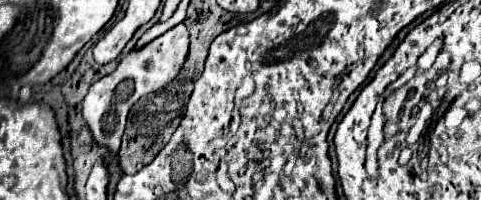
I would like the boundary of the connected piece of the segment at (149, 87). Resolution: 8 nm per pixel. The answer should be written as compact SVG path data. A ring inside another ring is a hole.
M181 22L163 36L155 38L151 44L147 44L141 50L129 52L117 66L115 72L103 76L95 84L91 84L85 100L83 100L83 120L93 134L93 140L107 148L111 154L119 152L121 144L121 132L125 130L125 120L131 104L135 104L141 94L149 94L164 88L177 76L181 70L185 56L189 50L189 30Z

